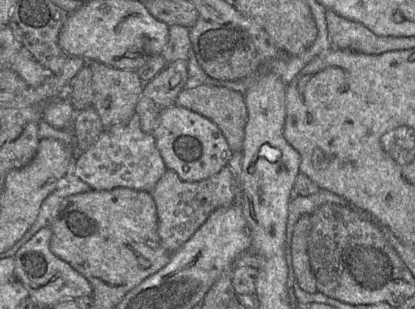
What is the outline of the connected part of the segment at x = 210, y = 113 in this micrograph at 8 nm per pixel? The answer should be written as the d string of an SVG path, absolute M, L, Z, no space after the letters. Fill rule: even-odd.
M198 85L182 90L176 104L214 122L221 129L233 152L235 147L241 145L248 122L243 93L223 86Z

